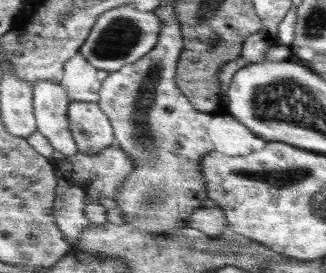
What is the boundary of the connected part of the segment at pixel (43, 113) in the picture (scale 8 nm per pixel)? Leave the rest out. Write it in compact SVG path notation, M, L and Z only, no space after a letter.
M36 82L33 85L33 112L36 128L64 157L77 154L76 142L68 128L69 98L56 82Z

